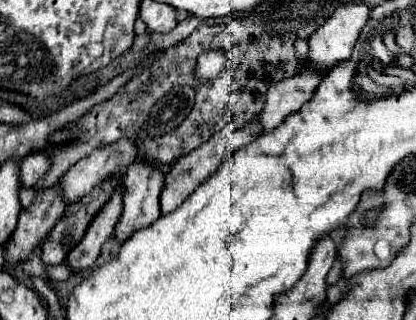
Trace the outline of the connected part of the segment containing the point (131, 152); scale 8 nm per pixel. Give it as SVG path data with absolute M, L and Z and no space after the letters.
M122 138L114 144L102 146L94 150L90 156L76 162L62 178L62 194L68 204L86 196L96 184L104 182L116 172L126 172L126 168L138 158L136 142L130 138Z

